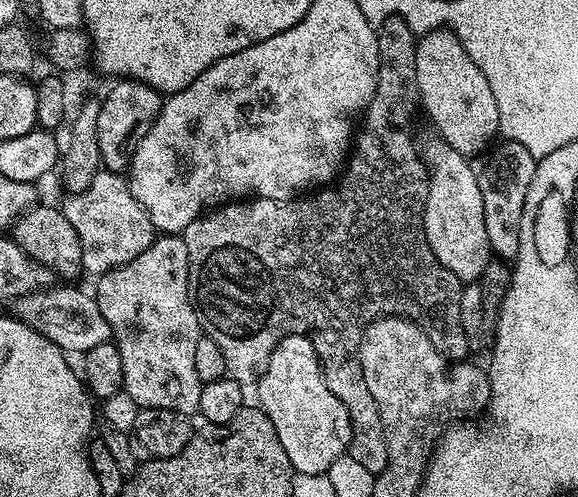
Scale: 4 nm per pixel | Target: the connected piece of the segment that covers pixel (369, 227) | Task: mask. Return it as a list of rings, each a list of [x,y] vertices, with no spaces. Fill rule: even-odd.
[[[389,16],[377,28],[377,41],[379,42],[379,74],[375,94],[371,98],[369,107],[363,113],[365,125],[360,125],[355,136],[355,147],[347,161],[347,167],[343,175],[332,186],[324,190],[314,191],[304,198],[292,200],[262,200],[250,199],[248,202],[229,202],[224,206],[218,206],[192,220],[183,233],[183,239],[187,246],[187,258],[189,259],[189,287],[191,299],[196,307],[198,317],[203,325],[204,335],[210,336],[215,342],[219,342],[219,350],[223,350],[223,362],[230,380],[239,382],[242,386],[256,385],[261,376],[267,370],[267,362],[271,354],[277,348],[277,343],[288,336],[308,336],[312,342],[317,358],[321,362],[321,373],[325,376],[327,386],[343,406],[347,406],[347,414],[351,422],[351,438],[349,439],[348,455],[360,462],[368,472],[374,474],[383,471],[389,464],[389,455],[385,445],[385,431],[379,418],[379,406],[375,398],[371,398],[371,390],[367,390],[367,382],[363,378],[363,366],[359,362],[359,350],[361,339],[372,320],[378,320],[381,316],[403,316],[407,320],[413,320],[431,338],[435,350],[450,362],[461,362],[471,347],[469,335],[461,321],[461,290],[463,282],[431,250],[425,233],[425,203],[429,186],[427,183],[427,164],[424,159],[413,149],[413,136],[409,131],[413,128],[413,111],[418,111],[419,97],[417,87],[414,84],[413,59],[416,56],[418,37],[409,29],[407,22],[403,22],[397,16]]]

